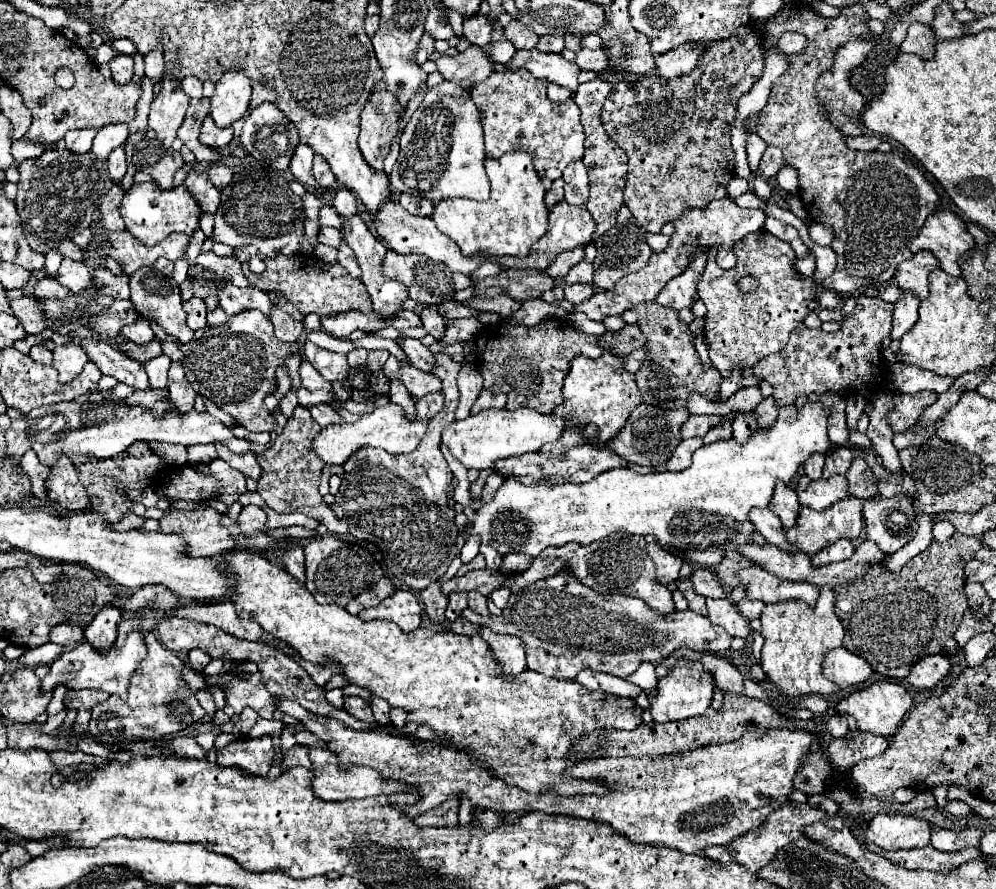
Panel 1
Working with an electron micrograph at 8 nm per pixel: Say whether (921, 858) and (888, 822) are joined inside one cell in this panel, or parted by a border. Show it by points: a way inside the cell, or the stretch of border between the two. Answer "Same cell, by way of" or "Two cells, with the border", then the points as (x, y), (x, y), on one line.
Two cells, with the border (866, 841), (875, 843), (878, 847), (882, 847), (882, 849), (890, 851), (895, 851), (898, 849), (922, 848), (926, 847), (926, 845), (931, 844)

